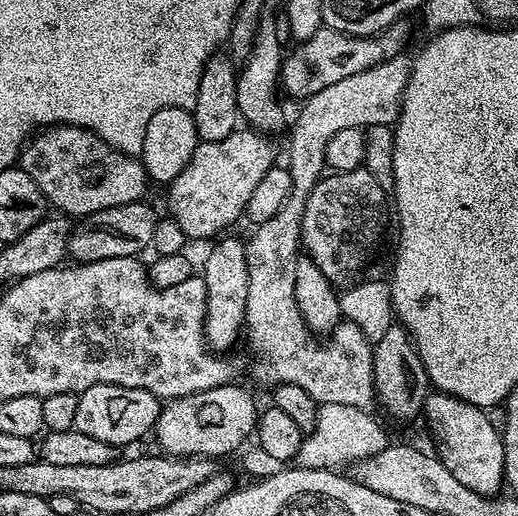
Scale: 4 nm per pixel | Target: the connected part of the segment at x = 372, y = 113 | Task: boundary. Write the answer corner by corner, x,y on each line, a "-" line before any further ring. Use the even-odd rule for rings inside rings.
402,53
375,65
371,69
363,69
363,73
354,73
344,81
335,81
335,85
327,85
327,89
319,89
319,93
310,95
300,104
301,112
297,120
292,120
289,135
289,160
287,166
291,173
291,191
287,201
279,208
279,213
271,217
271,221
263,221
252,228
253,236
245,243
247,259
247,303
244,334
249,334
249,347
253,350
253,379
262,383
266,389
272,389
286,383
299,385
319,405
355,405
366,409
374,406
377,390
373,384
373,348
354,323
342,321
328,332
326,343
317,343
318,336
309,330
299,313
299,305
295,305
295,265
299,258
301,246
301,226
303,225
303,209
307,209
307,197
311,197
311,189
323,178
326,170
325,150
327,141
339,133
339,129
360,127
368,129
375,125
393,125
397,122
397,114
401,111
401,96
407,89
411,59

